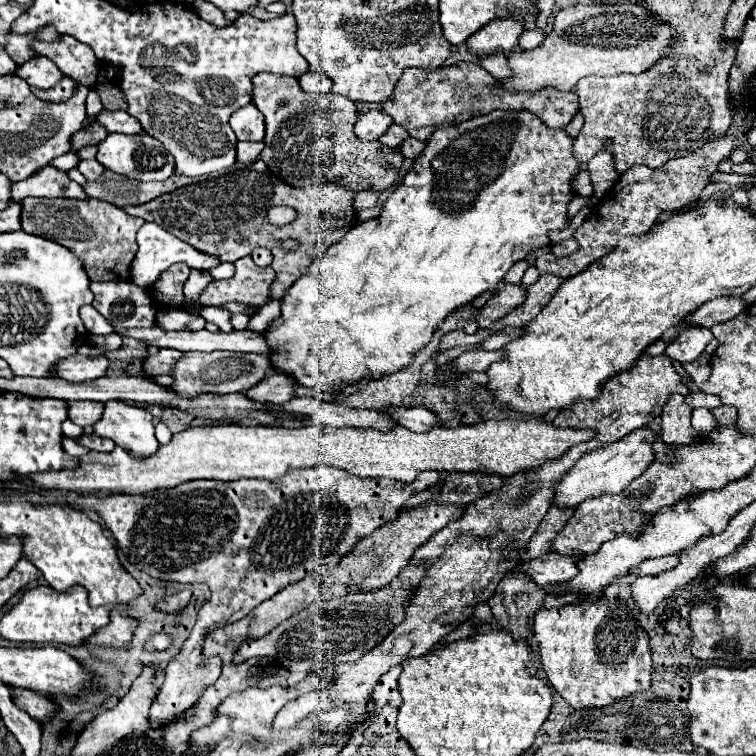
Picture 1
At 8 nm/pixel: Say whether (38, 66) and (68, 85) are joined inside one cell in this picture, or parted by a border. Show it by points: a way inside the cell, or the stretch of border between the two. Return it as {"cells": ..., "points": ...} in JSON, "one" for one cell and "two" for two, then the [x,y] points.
{"cells":"two","points":[[31,87],[38,87],[39,89],[44,90],[51,89],[56,84],[61,82],[64,79],[65,75]]}

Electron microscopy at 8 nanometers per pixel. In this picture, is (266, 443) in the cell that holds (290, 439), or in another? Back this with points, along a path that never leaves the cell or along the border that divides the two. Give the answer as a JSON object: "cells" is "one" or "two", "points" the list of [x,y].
{"cells":"one","points":[[278,440]]}

